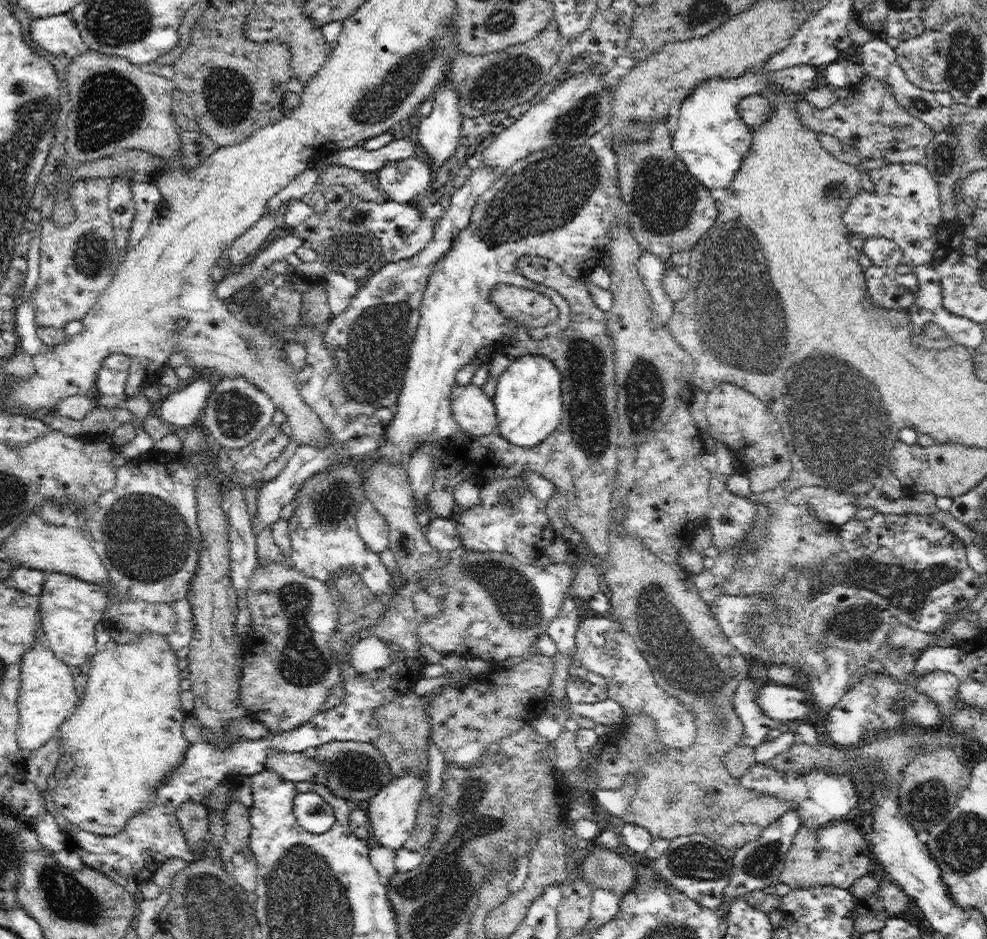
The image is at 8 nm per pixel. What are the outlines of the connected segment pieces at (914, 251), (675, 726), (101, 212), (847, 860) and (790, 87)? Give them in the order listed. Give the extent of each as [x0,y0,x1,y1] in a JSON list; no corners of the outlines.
[[843,162,954,267],[575,615,695,749],[31,177,123,329],[778,821,874,889],[671,64,816,190]]

